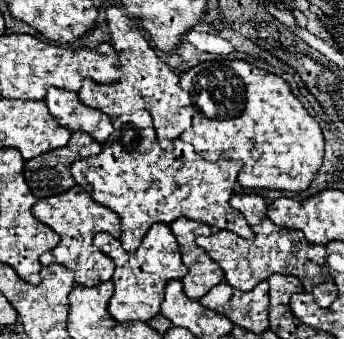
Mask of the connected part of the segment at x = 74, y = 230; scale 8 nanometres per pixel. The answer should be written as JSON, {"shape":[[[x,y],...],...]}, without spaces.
{"shape":[[[80,185],[70,187],[64,193],[52,195],[52,197],[44,197],[40,199],[34,207],[32,213],[38,221],[42,221],[44,225],[48,225],[52,231],[56,231],[60,235],[60,243],[56,249],[44,253],[40,257],[42,265],[50,265],[50,263],[60,263],[68,269],[74,271],[74,279],[80,285],[98,285],[102,281],[108,281],[114,273],[114,261],[104,255],[102,251],[98,251],[98,247],[94,247],[92,237],[98,231],[106,231],[114,237],[120,237],[121,225],[118,215],[110,209],[106,209],[104,205],[98,205],[90,199],[90,195],[86,195],[86,191]]]}

